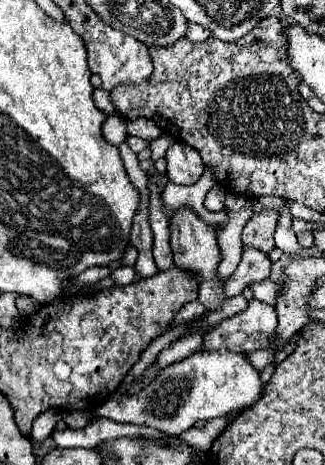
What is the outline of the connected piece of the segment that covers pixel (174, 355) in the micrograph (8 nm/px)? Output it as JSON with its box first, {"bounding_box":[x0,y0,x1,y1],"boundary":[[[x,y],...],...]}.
{"bounding_box":[153,329,205,371],"boundary":[[[203,329],[203,331],[197,331],[197,333],[191,333],[191,335],[183,337],[183,339],[173,341],[173,345],[169,345],[167,349],[163,349],[163,351],[159,353],[159,357],[157,357],[157,361],[153,363],[153,367],[157,367],[157,371],[161,371],[161,369],[165,369],[167,365],[177,363],[177,361],[185,359],[187,355],[195,353],[195,351],[199,349],[199,341],[201,341],[203,333],[205,333],[205,329]]]}

